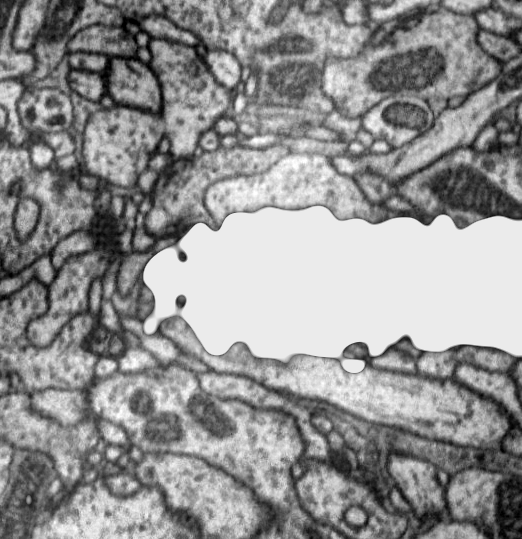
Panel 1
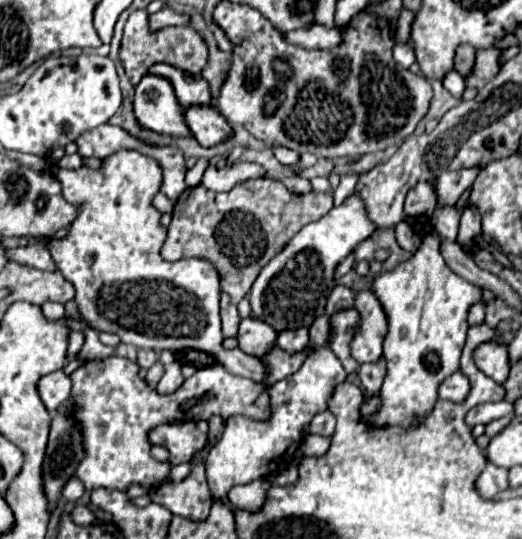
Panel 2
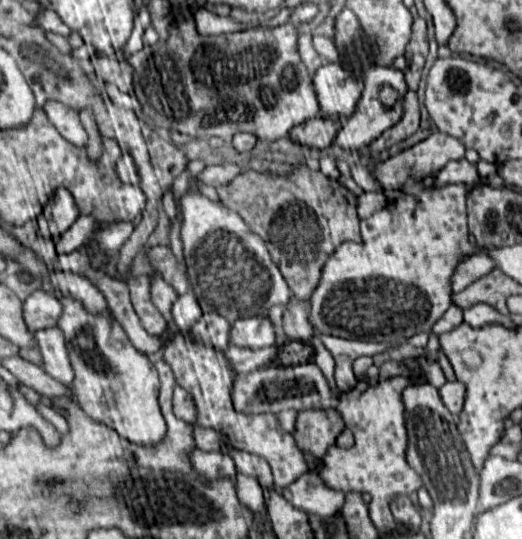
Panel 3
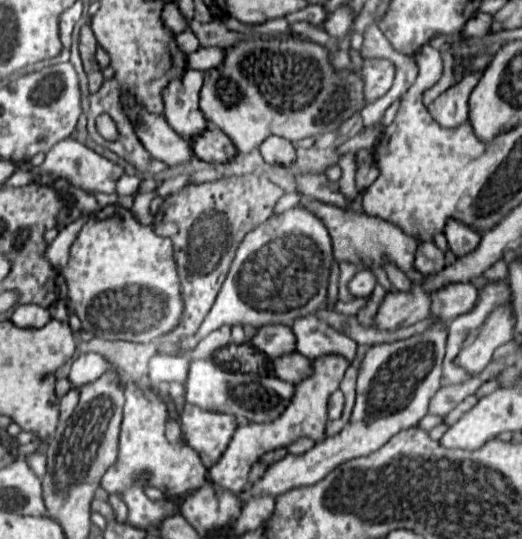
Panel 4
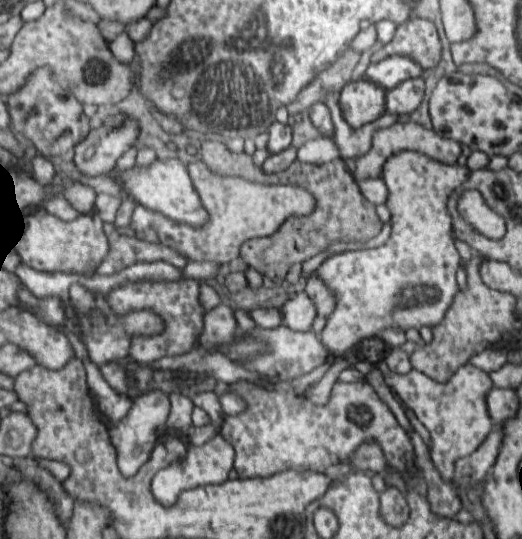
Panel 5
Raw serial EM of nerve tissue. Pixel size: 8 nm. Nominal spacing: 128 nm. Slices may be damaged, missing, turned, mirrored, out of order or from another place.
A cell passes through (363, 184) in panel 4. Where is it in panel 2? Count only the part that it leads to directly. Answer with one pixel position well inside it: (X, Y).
(422, 201)

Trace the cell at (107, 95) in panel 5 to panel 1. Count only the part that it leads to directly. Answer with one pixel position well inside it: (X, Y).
(435, 56)

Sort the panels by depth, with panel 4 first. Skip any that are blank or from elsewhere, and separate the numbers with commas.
4, 3, 2, 5, 1

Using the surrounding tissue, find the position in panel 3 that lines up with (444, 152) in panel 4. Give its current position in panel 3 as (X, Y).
(66, 155)

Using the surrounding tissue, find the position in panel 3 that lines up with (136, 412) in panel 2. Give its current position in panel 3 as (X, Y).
(376, 410)

